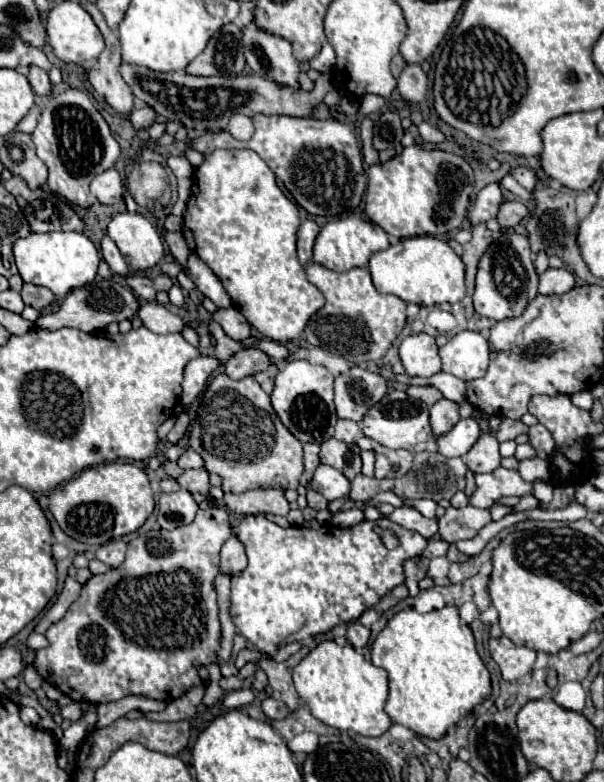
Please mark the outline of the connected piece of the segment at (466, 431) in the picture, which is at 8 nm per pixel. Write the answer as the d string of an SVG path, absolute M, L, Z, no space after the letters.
M474 418L460 420L446 436L436 438L438 452L452 458L452 456L464 456L480 438L480 426Z

